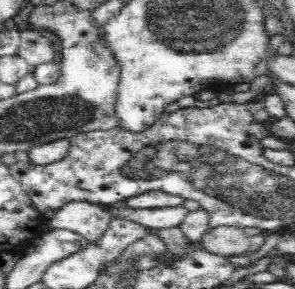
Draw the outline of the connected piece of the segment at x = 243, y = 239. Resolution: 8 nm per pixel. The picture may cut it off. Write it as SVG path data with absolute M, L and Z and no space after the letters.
M216 227L204 233L200 238L200 248L216 256L244 255L250 246L249 236L238 227Z

